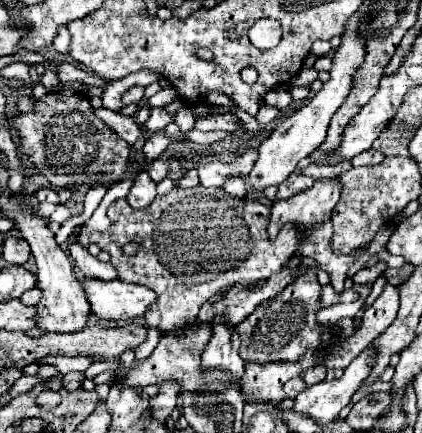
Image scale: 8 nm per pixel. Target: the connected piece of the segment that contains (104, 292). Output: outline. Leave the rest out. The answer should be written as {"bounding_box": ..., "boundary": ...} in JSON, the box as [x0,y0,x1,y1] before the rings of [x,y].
{"bounding_box":[83,276,155,320],"boundary":[[[85,276],[83,288],[91,304],[91,312],[103,320],[139,318],[155,302],[155,292],[147,286],[127,284],[121,280],[99,280]]]}

